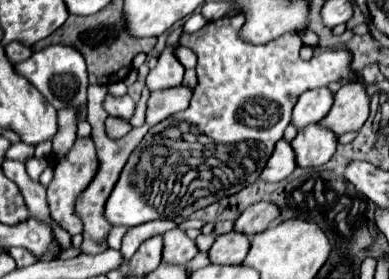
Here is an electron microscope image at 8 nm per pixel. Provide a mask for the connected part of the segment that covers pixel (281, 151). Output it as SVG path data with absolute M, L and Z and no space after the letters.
M281 138L261 174L261 180L267 180L267 182L279 182L283 178L287 178L293 170L297 168L297 160L295 160L295 152L291 148L291 144Z

